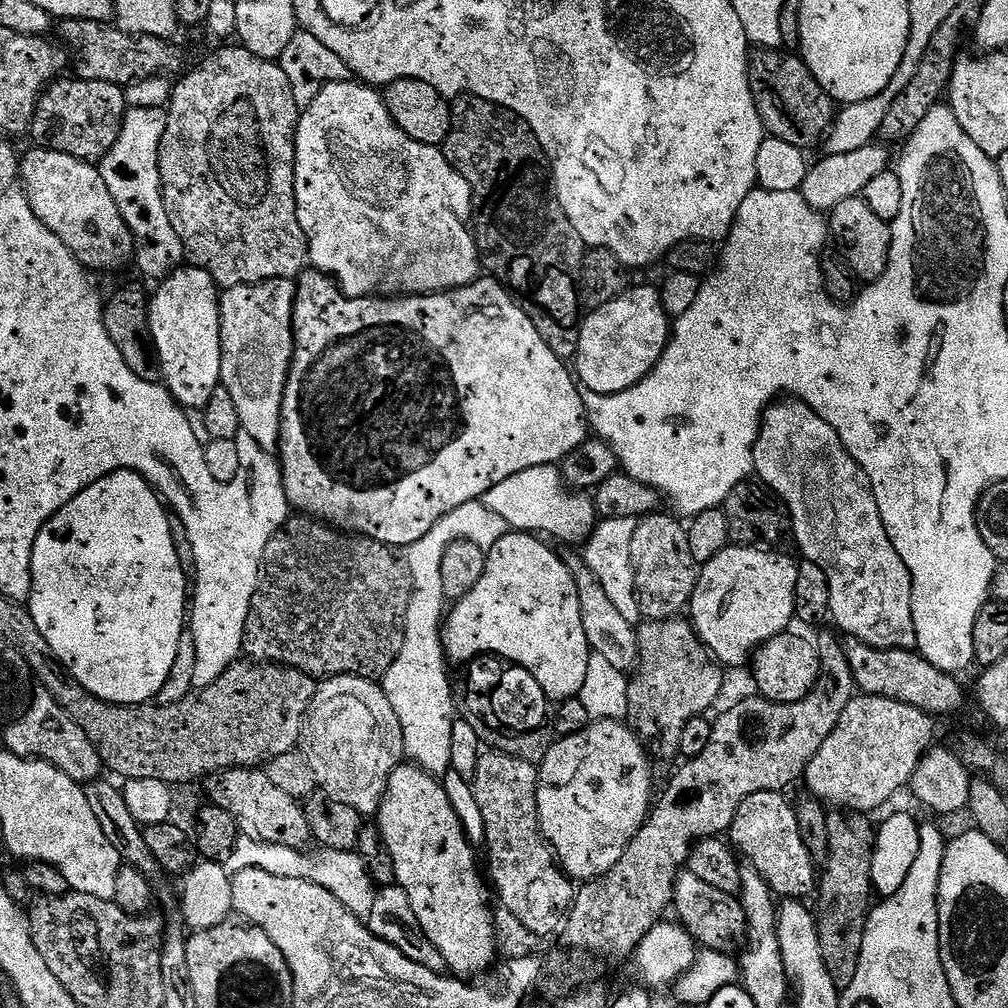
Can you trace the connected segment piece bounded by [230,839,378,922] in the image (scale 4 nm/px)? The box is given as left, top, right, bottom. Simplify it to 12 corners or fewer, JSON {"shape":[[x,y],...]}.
{"shape":[[245,839],[230,864],[330,890],[366,922],[378,888],[359,851]]}

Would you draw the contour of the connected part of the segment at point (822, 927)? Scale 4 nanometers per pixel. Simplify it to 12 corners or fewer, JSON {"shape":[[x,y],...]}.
{"shape":[[828,812],[818,880],[822,962],[841,990],[858,974],[874,824]]}

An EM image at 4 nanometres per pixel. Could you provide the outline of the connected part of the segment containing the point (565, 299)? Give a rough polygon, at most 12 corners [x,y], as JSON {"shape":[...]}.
{"shape":[[451,101],[483,271],[557,358],[578,350],[586,245],[528,123]]}

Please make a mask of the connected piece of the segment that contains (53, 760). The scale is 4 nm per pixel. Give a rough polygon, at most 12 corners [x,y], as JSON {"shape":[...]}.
{"shape":[[51,694],[31,697],[28,724],[3,747],[45,760],[81,786],[105,771],[86,730]]}

